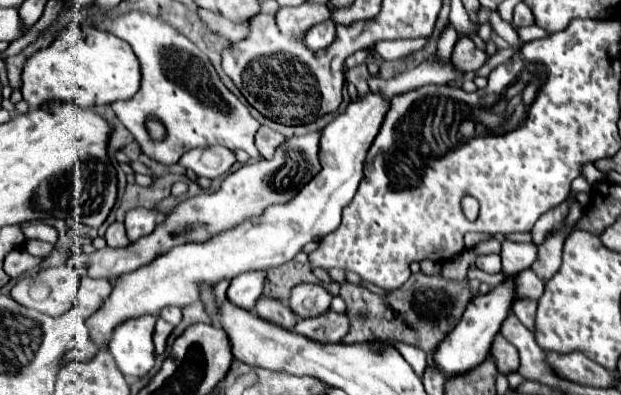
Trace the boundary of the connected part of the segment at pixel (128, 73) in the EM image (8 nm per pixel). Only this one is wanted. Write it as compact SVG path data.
M69 22L47 48L25 60L21 80L23 100L31 108L49 100L69 100L83 108L93 108L133 98L139 90L139 62L127 42L93 26Z

